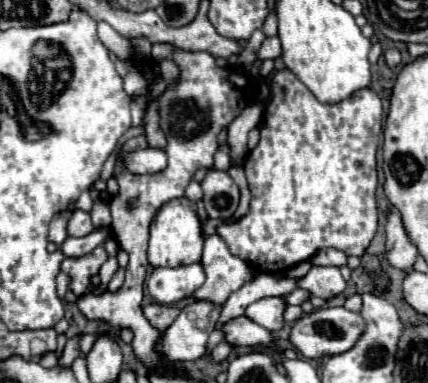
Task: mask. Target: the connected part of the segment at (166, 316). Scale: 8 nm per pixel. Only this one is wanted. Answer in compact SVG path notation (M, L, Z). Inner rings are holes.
M147 305L143 307L143 313L145 317L149 319L149 323L153 327L157 327L159 331L165 331L179 315L179 309L177 307L165 307L165 305Z

